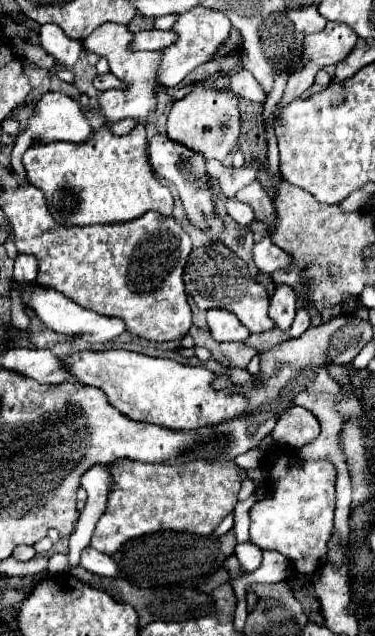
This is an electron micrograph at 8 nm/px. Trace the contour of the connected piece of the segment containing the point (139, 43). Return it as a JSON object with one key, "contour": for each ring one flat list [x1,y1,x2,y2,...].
{"contour":[[149,30,149,32,137,32,131,40,131,50,161,50,163,46,169,46,177,40,177,34,171,30]]}

